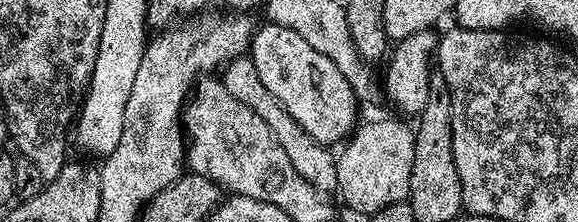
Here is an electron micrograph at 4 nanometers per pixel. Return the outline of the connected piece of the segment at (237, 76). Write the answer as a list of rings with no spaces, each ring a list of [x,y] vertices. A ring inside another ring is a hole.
[[[251,58],[229,59],[222,71],[221,82],[225,85],[225,89],[229,89],[229,93],[233,93],[233,97],[237,97],[237,101],[241,101],[241,105],[249,105],[249,109],[253,109],[253,113],[257,113],[257,117],[261,117],[261,121],[265,121],[265,125],[269,125],[273,137],[277,137],[277,145],[281,145],[281,149],[285,149],[289,161],[293,161],[293,169],[297,169],[297,173],[301,173],[303,180],[312,183],[321,193],[334,192],[337,188],[336,156],[330,155],[327,152],[330,150],[324,144],[309,137],[309,133],[305,133],[305,129],[301,129],[301,125],[297,125],[297,121],[293,121],[293,117],[289,117],[289,113],[281,105],[281,101],[277,101],[277,97],[273,97],[273,93],[269,93],[269,89],[265,89],[261,77],[257,73],[257,65],[253,65]]]

